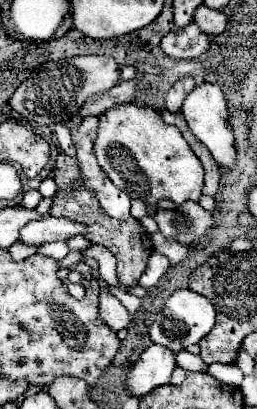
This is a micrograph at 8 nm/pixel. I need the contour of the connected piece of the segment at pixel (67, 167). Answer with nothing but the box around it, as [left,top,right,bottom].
[49,152,149,286]

